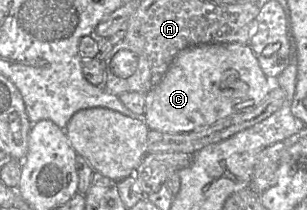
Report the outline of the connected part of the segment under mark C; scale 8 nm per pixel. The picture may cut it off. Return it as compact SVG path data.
M249 44L189 46L172 61L162 80L145 94L143 120L149 130L179 134L205 129L220 119L261 103L270 88Z

